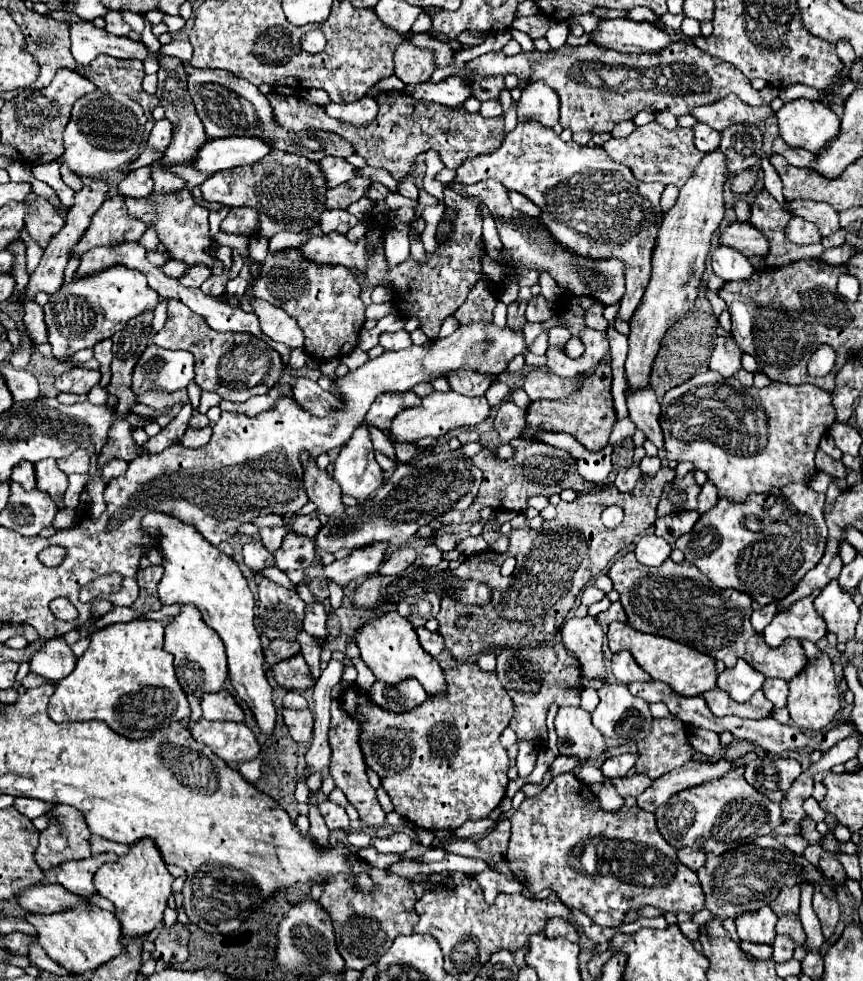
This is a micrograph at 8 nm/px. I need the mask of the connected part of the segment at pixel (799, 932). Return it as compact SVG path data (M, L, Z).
M784 913L784 915L780 915L780 917L778 917L778 923L776 923L776 931L790 935L798 945L802 945L802 943L806 941L804 929L800 927L800 919L798 919L794 913Z

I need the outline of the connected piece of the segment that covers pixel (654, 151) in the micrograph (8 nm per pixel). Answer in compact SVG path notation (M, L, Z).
M656 121L636 127L628 137L624 139L610 139L602 145L608 155L630 167L630 171L634 173L634 177L642 183L652 183L652 181L660 181L664 185L676 185L681 188L692 175L696 163L700 163L700 159L706 155L702 151L698 151L694 147L694 131L692 129L664 129L662 125L658 125Z

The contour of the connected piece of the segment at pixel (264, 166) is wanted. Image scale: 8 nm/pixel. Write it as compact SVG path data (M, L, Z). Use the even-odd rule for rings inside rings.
M270 151L260 163L234 167L232 171L220 171L220 175L210 175L200 185L200 193L206 203L256 209L260 215L260 235L266 239L280 231L300 233L312 229L318 225L318 217L326 209L326 183L322 179L320 167L308 159L302 159L300 155L290 155L284 151Z

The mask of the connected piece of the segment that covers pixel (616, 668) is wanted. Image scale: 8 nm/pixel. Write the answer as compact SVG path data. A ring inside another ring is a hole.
M620 651L612 657L612 673L622 685L630 685L634 681L650 681L650 675L642 667L638 667L628 651Z

